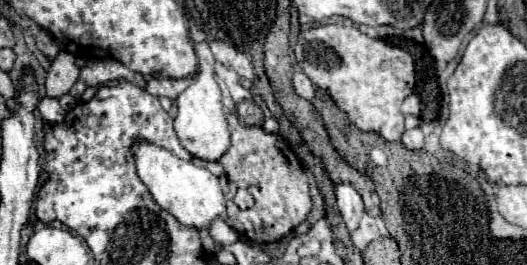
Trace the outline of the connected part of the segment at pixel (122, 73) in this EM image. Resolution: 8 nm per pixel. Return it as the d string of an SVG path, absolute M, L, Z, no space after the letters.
M98 58L89 61L80 70L80 80L86 86L102 86L110 80L126 80L126 82L132 82L134 86L140 86L140 88L146 86L146 80L144 80L142 74L126 68L124 64L120 64L118 60L111 58Z

